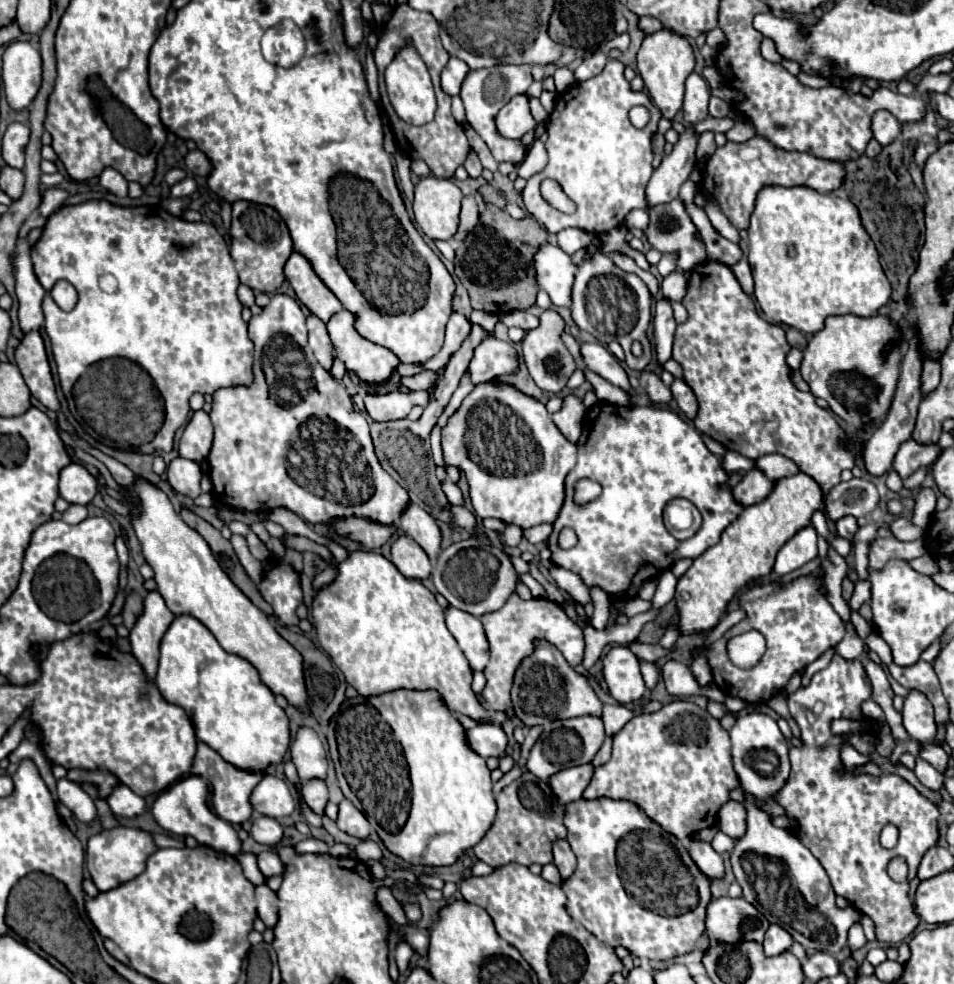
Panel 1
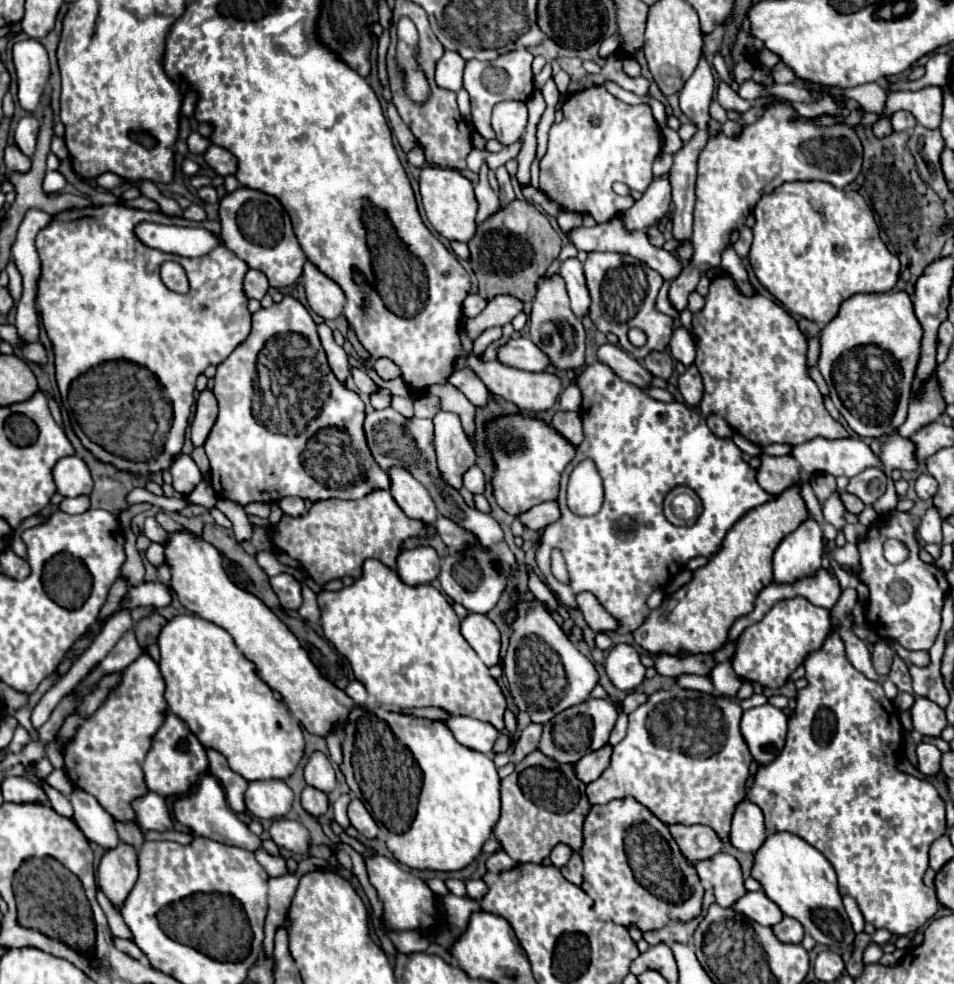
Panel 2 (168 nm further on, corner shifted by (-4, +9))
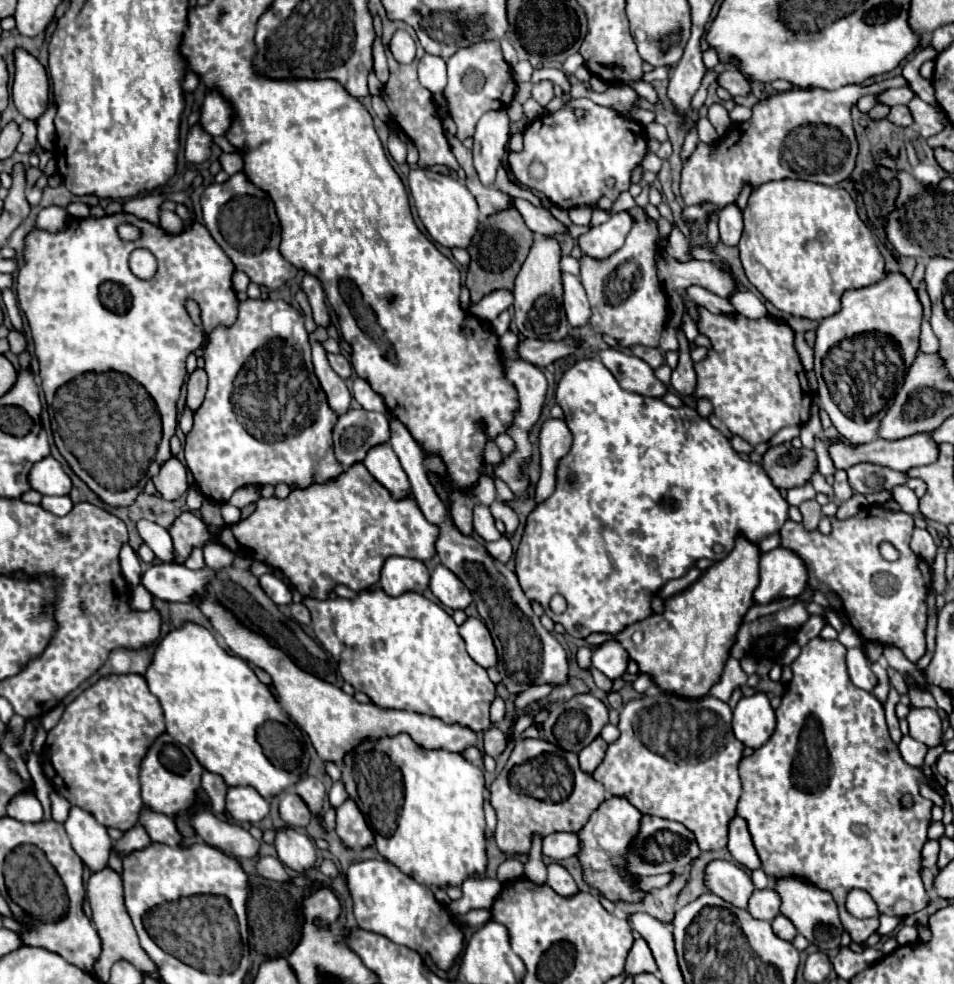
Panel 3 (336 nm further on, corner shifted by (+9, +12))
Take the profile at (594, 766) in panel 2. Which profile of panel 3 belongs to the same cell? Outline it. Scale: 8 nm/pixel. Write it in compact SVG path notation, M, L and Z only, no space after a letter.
M596 738L590 746L586 746L582 752L580 752L580 768L584 772L594 772L598 768L598 764L604 760L606 756L606 748L608 744L602 740L602 738Z

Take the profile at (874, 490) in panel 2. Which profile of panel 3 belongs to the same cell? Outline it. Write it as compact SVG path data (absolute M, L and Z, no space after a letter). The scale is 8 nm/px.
M862 462L848 468L848 480L858 494L876 494L882 490L892 492L894 486L906 484L908 474L880 466L880 464Z

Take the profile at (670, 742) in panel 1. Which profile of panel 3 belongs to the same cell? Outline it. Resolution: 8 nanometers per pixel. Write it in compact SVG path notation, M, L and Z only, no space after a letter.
M660 690L646 692L644 698L628 702L620 712L620 738L608 746L604 762L592 772L606 792L626 796L642 814L660 816L684 824L696 838L702 852L720 850L728 844L728 824L736 816L736 804L742 794L738 764L742 760L744 744L736 740L730 728L732 710L718 698L688 700Z

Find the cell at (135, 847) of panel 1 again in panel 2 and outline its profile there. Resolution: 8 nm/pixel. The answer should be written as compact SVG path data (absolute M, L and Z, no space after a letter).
M119 841L117 847L107 849L97 868L98 888L119 909L135 885L139 875L137 851L133 845Z

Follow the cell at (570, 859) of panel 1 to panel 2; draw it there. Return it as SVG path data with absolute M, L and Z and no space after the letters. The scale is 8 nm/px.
M573 851L569 863L561 869L561 873L567 881L571 881L575 885L581 885L581 881L583 881L583 861L581 861L581 855L577 851Z

